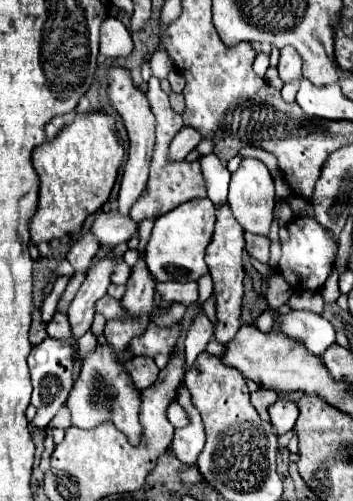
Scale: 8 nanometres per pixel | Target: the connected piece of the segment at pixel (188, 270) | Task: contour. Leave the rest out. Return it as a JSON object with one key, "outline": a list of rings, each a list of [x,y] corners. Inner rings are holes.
{"outline":[[[208,197],[182,203],[154,221],[154,229],[144,257],[150,273],[156,275],[156,281],[198,281],[202,275],[208,273],[208,267],[204,263],[204,251],[212,239],[214,221],[214,203]]]}

